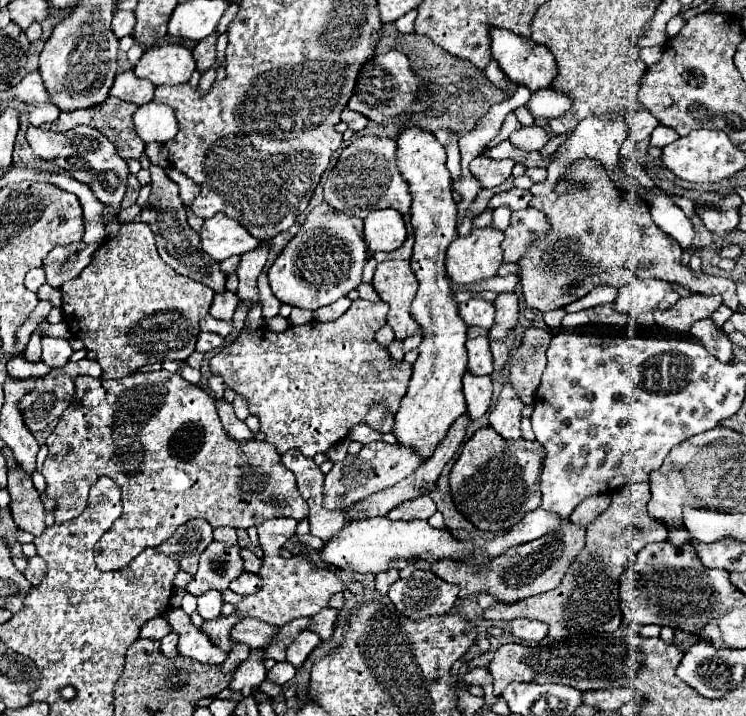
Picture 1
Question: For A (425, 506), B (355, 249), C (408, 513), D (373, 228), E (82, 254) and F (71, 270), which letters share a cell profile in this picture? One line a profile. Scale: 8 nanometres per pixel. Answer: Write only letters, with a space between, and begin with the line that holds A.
A C
B
D
E F

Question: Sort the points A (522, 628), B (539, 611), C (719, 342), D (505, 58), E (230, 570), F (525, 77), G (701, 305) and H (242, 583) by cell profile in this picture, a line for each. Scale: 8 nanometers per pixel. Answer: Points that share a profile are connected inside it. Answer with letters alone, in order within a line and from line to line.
A
B
C
D F
E
G
H

